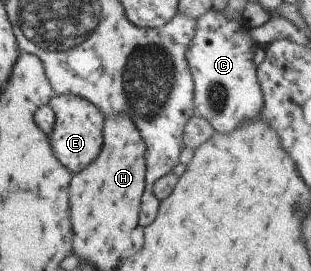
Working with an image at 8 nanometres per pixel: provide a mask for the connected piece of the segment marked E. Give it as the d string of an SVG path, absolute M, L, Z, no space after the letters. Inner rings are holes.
M73 94L53 95L48 102L54 115L53 129L49 136L52 154L73 175L79 173L98 154L102 142L105 117L88 99Z

